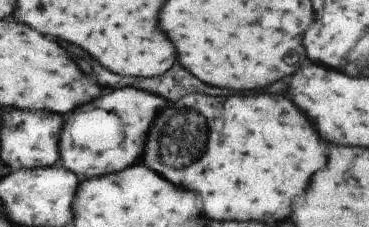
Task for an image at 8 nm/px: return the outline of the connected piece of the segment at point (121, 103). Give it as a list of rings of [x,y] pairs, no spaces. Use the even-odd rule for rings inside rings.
[[[133,87],[113,90],[113,92],[103,94],[101,98],[93,100],[91,104],[85,104],[85,108],[79,108],[81,112],[105,110],[107,134],[101,138],[101,150],[95,154],[89,148],[81,148],[81,146],[73,144],[73,140],[77,136],[71,136],[71,122],[75,122],[75,120],[73,120],[73,114],[69,114],[69,120],[65,120],[59,139],[62,165],[69,170],[73,170],[79,176],[93,178],[93,176],[103,176],[103,174],[115,174],[119,170],[125,170],[131,164],[137,164],[143,156],[145,138],[147,138],[145,134],[149,134],[149,128],[155,120],[157,110],[163,108],[165,104],[167,102],[156,94]]]

